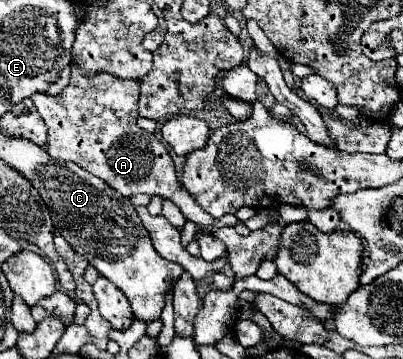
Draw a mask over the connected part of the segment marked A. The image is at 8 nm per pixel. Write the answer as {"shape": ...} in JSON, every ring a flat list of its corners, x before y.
{"shape":[[72,65,70,83,58,95,32,95,32,101,48,127,48,155,58,161,76,163,78,167,100,177,124,197,132,197,138,193,168,197,182,209,188,221,194,221,204,229,214,231,220,227,234,227,238,223,234,215,224,215,224,219,220,221,210,219,210,215,206,215,206,211,202,211,202,207,198,207,198,203,182,189,166,147,154,137,154,133,142,131,136,125,138,95,138,81,118,79,108,73,82,77,78,67]]}

